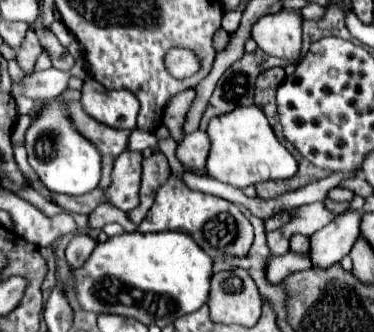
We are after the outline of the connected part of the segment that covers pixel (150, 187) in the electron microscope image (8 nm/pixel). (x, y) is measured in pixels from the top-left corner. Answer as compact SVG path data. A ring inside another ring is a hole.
M154 152L150 158L144 160L144 168L142 168L142 188L140 188L140 204L128 212L128 218L134 222L134 224L140 224L148 210L152 208L154 204L154 198L156 198L156 192L158 188L168 180L170 176L170 166L168 166L168 160L162 152Z

